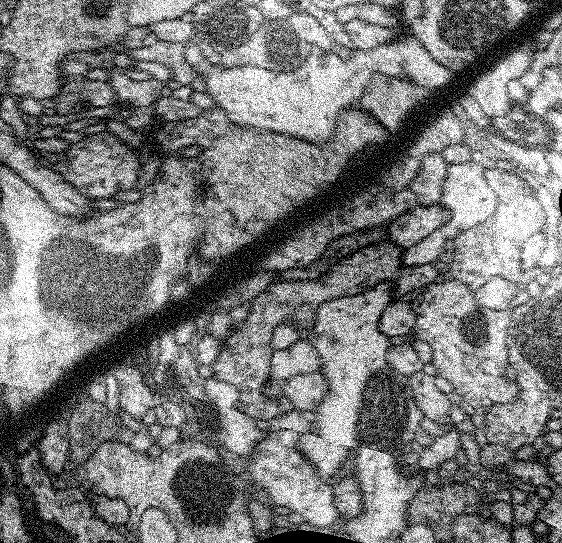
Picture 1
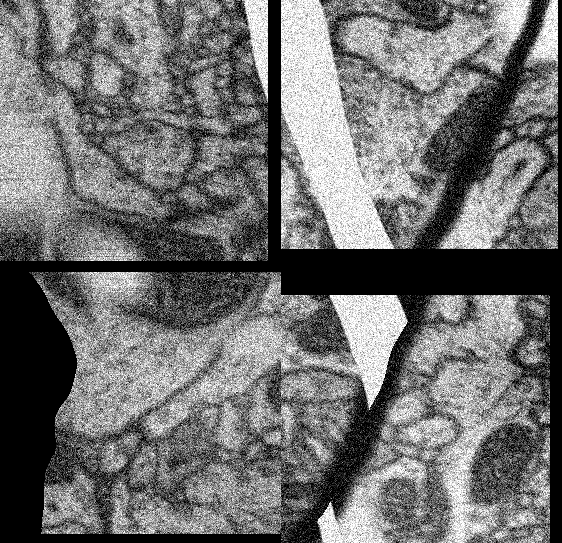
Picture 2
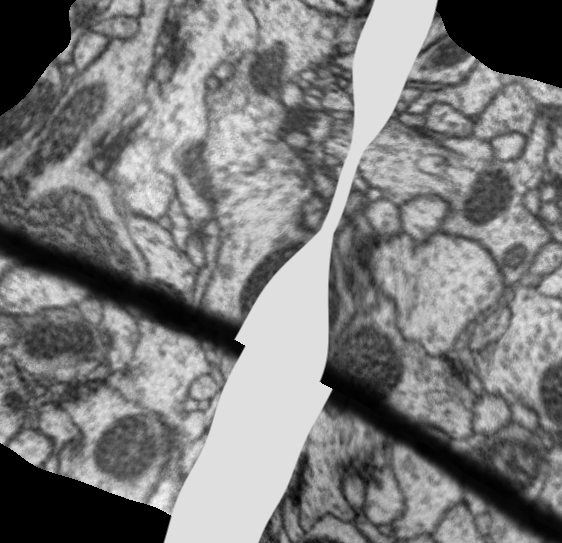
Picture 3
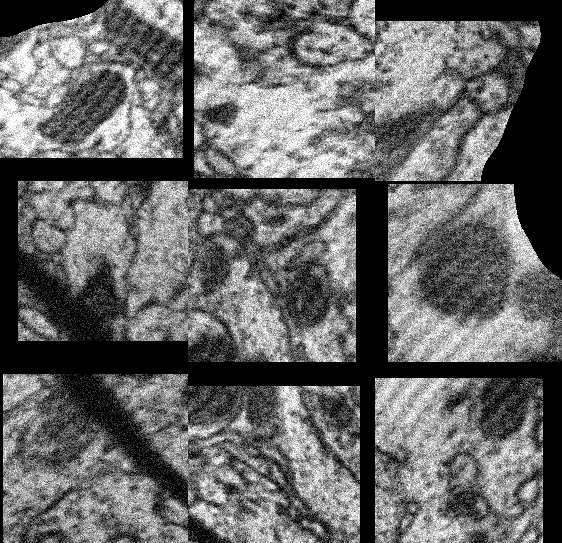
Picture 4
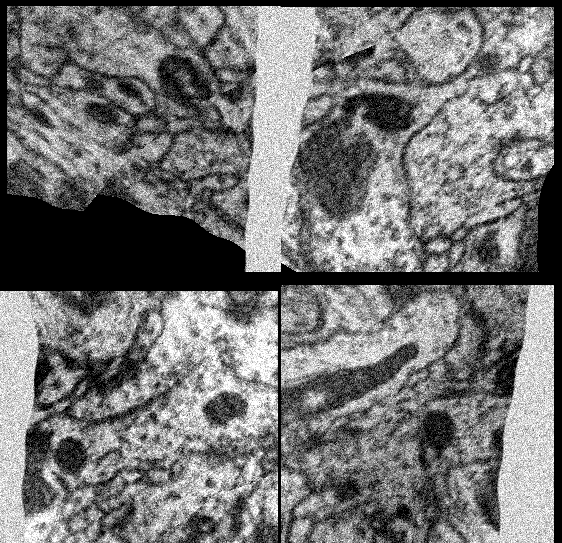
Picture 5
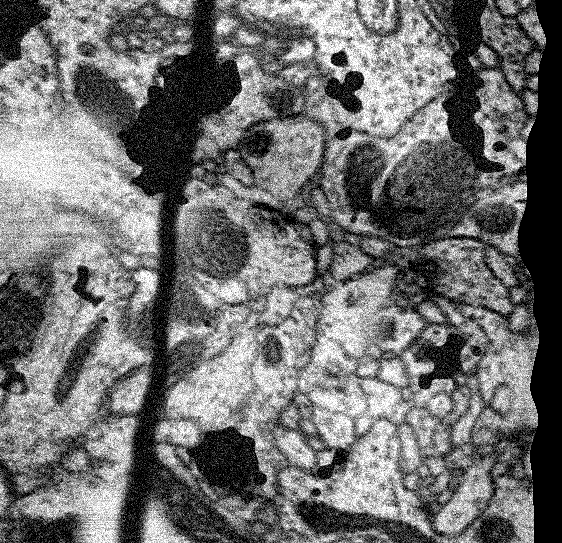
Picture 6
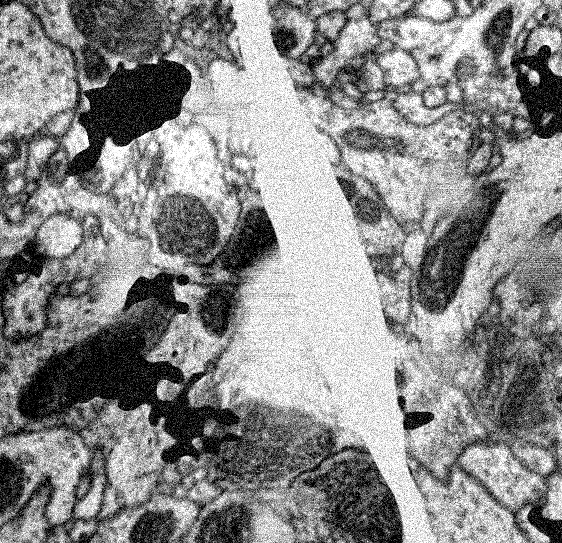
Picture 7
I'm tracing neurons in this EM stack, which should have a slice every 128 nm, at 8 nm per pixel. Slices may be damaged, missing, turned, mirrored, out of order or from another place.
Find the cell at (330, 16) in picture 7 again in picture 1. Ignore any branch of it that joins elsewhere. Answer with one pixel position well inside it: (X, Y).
(405, 358)

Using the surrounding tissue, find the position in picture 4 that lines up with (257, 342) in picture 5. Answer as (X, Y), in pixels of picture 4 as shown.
(438, 534)

